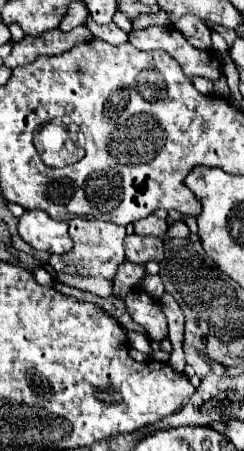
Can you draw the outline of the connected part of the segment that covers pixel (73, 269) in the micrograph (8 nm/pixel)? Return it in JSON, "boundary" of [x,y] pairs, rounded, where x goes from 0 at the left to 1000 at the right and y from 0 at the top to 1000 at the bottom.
{"boundary":[[[295,486],[279,499],[287,499],[287,525],[303,534],[303,548],[270,565],[213,565],[205,588],[230,601],[287,610],[418,610],[434,619],[467,619],[475,596],[508,579],[516,503],[418,486]]]}

